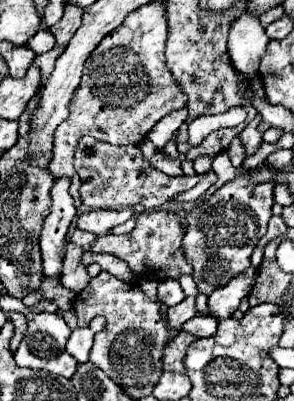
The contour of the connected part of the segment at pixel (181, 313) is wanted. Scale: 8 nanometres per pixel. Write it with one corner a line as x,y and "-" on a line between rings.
186,297
186,299
184,299
182,303
178,303
172,311
174,311
174,313
168,313
168,325
172,327
174,333
178,333
178,331
182,331
182,325
196,315
194,297

